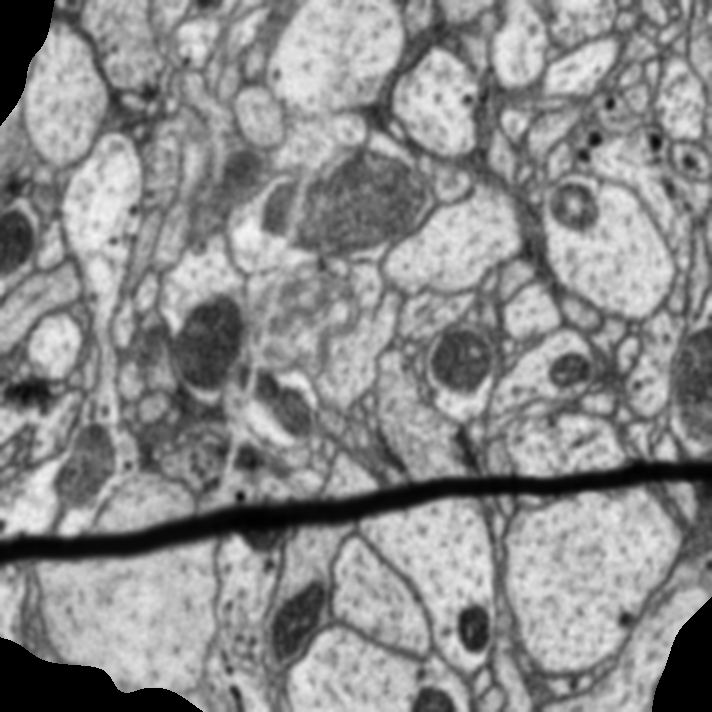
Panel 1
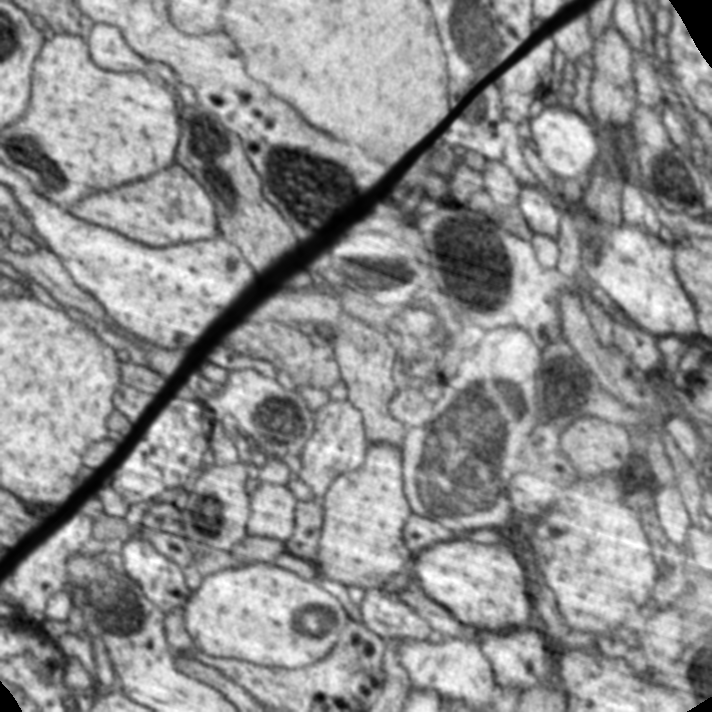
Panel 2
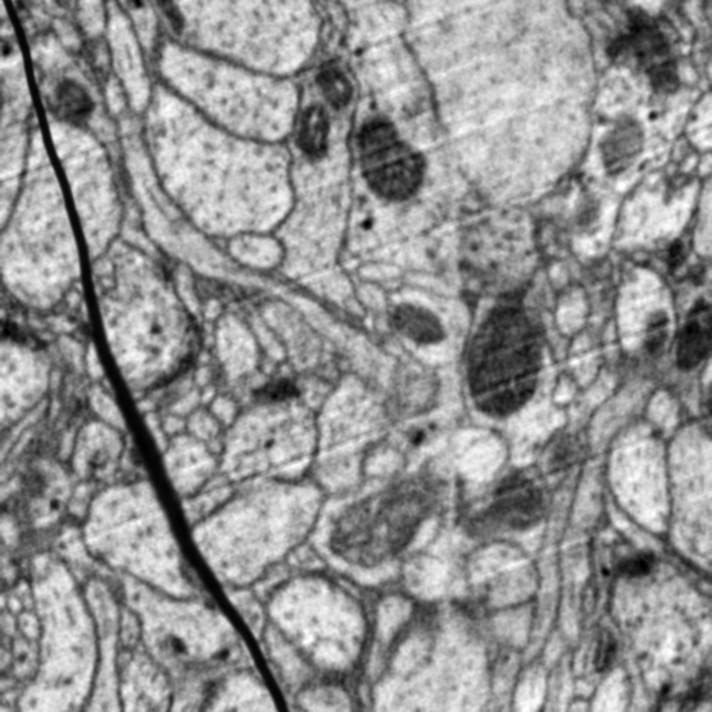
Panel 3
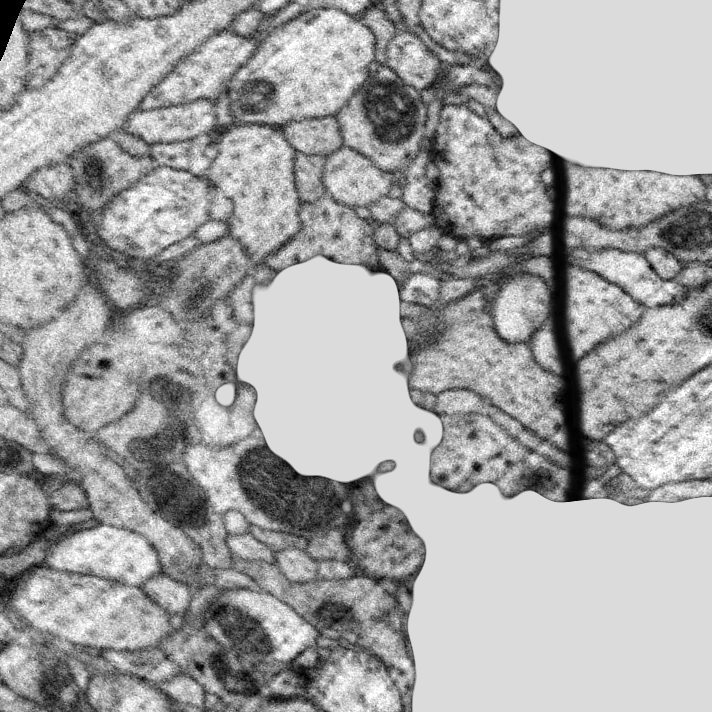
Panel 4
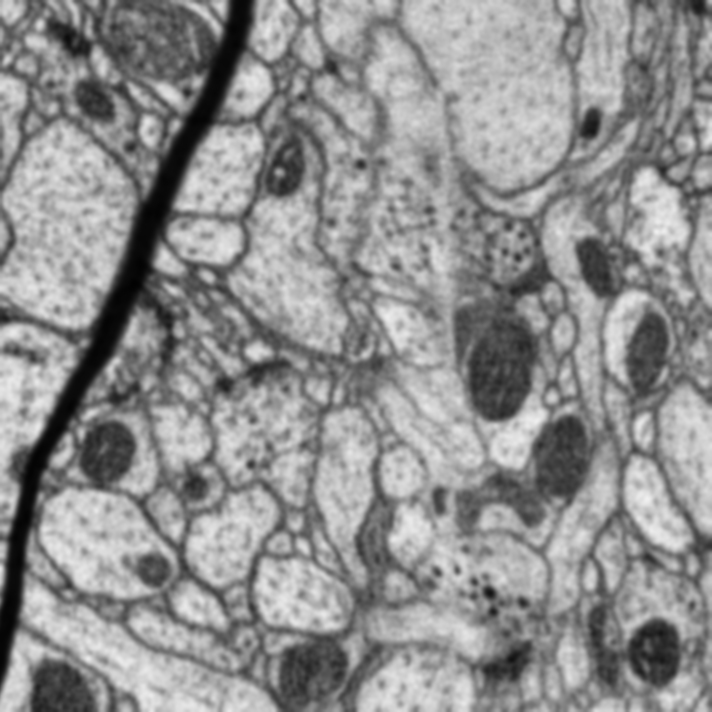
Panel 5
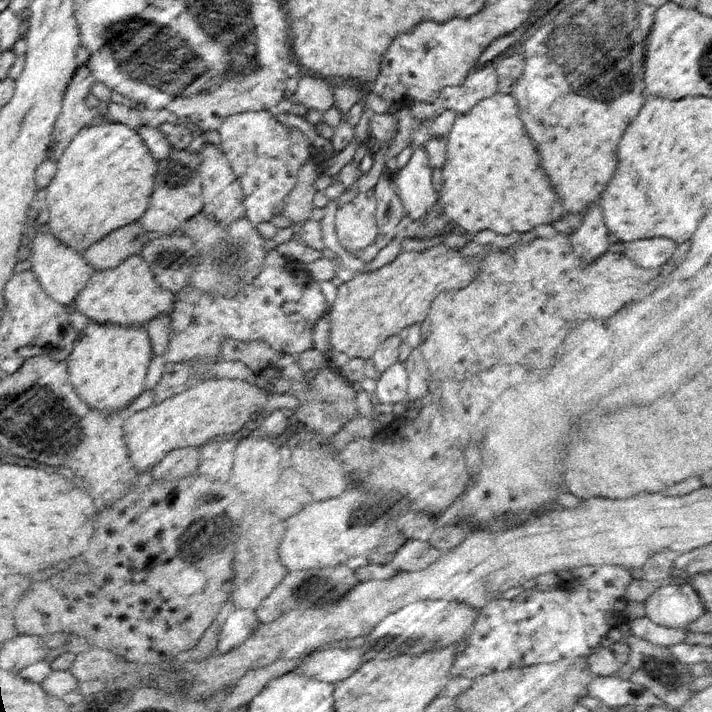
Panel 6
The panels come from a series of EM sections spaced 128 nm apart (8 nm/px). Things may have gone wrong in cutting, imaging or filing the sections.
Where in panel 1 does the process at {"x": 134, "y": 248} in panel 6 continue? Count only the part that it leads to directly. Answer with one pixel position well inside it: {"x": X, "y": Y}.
{"x": 582, "y": 315}

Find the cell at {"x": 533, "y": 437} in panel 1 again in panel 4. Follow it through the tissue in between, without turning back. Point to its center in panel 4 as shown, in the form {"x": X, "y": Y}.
{"x": 488, "y": 190}

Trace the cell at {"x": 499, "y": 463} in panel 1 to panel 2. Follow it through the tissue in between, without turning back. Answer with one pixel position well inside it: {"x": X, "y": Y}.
{"x": 141, "y": 378}

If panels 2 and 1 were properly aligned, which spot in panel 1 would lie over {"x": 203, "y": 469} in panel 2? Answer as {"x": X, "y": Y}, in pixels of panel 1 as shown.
{"x": 545, "y": 400}

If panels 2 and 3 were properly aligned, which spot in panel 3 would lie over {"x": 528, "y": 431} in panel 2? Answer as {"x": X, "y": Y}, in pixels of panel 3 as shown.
{"x": 459, "y": 529}

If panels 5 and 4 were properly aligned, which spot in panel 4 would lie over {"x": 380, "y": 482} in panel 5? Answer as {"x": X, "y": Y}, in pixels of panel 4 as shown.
{"x": 234, "y": 328}

